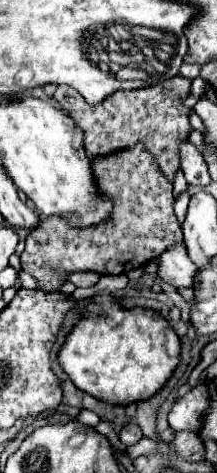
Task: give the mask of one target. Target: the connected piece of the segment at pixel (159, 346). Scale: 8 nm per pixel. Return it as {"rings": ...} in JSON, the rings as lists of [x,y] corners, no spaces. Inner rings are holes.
{"rings":[[[110,291],[90,299],[58,351],[58,363],[70,381],[102,401],[132,403],[152,397],[180,363],[180,337],[158,311],[124,309]]]}

